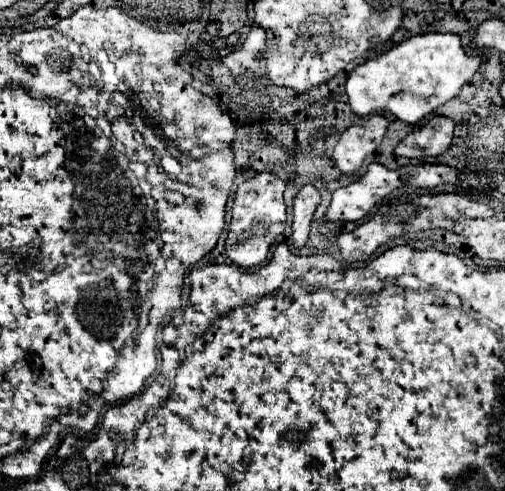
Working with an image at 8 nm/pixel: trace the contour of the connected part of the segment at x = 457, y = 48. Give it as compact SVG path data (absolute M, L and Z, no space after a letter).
M454 33L416 35L394 49L358 65L346 81L350 107L356 115L388 111L408 125L418 125L446 101L454 99L464 83L474 77L480 67L480 57L468 57L460 37Z

